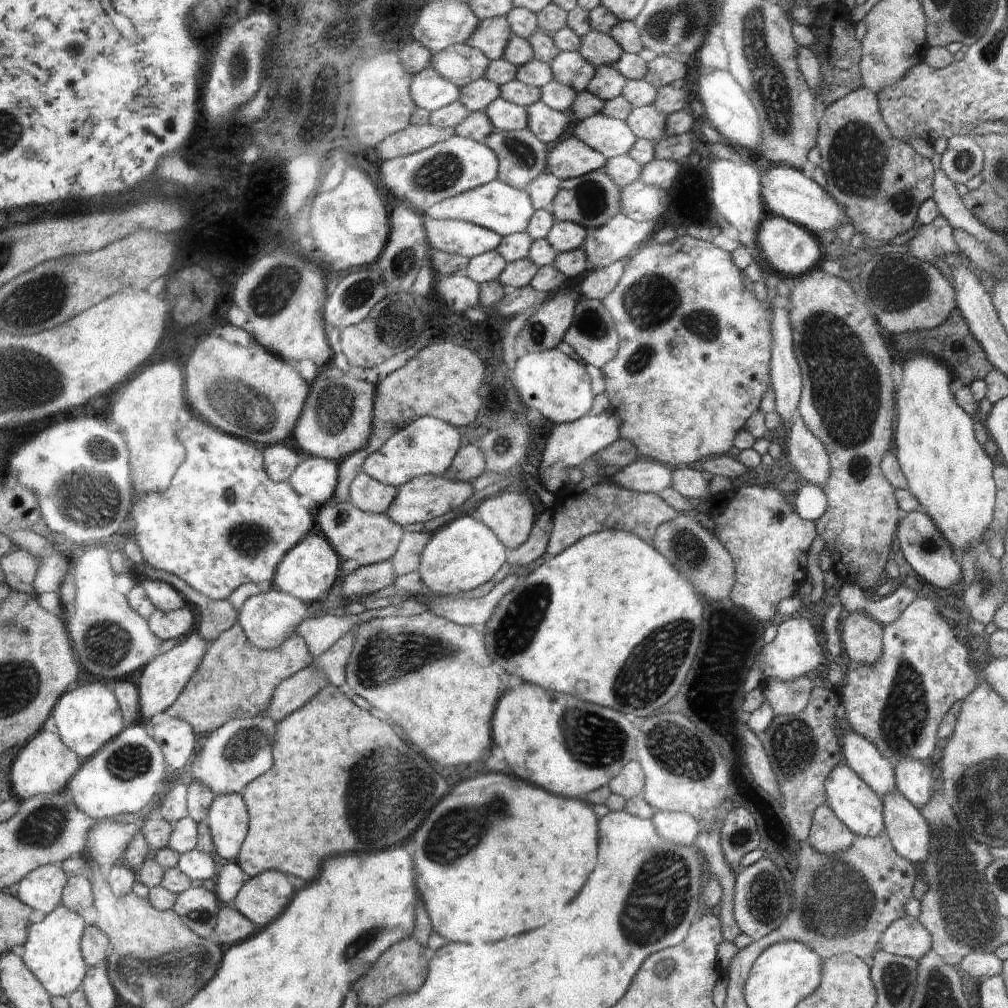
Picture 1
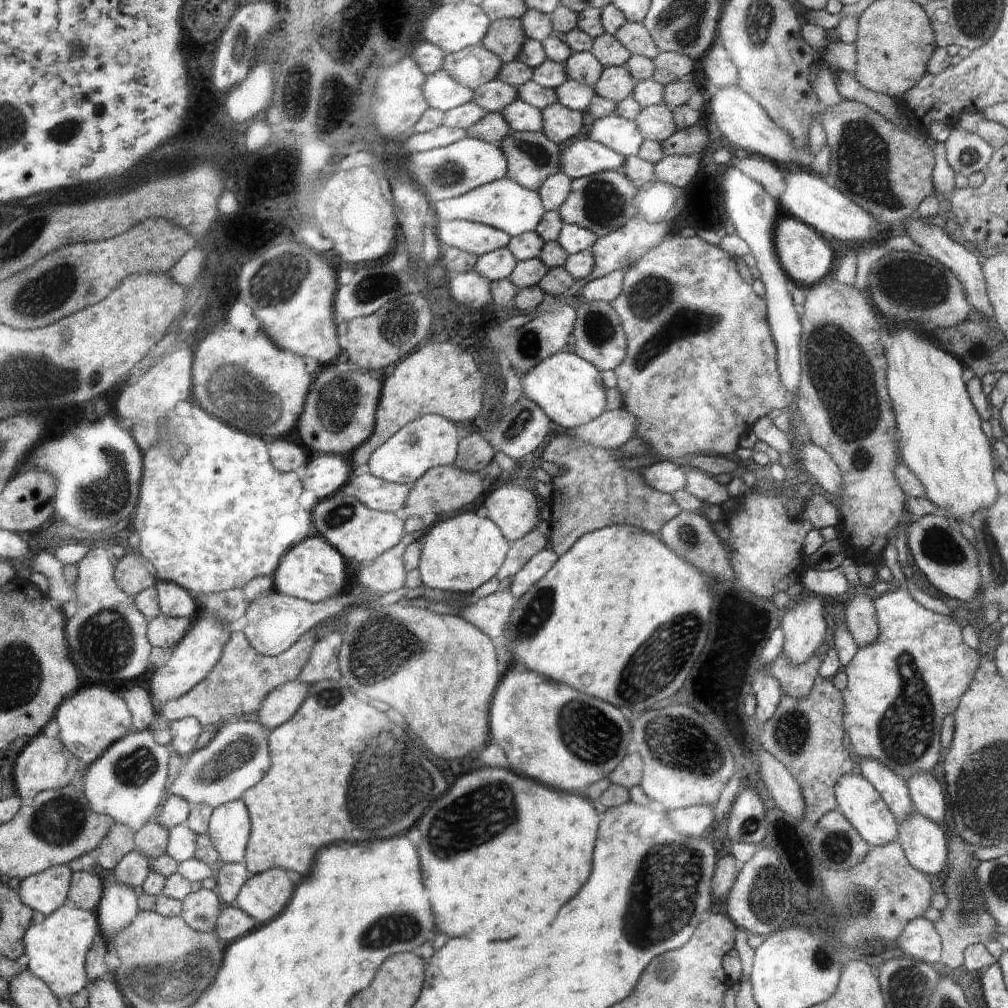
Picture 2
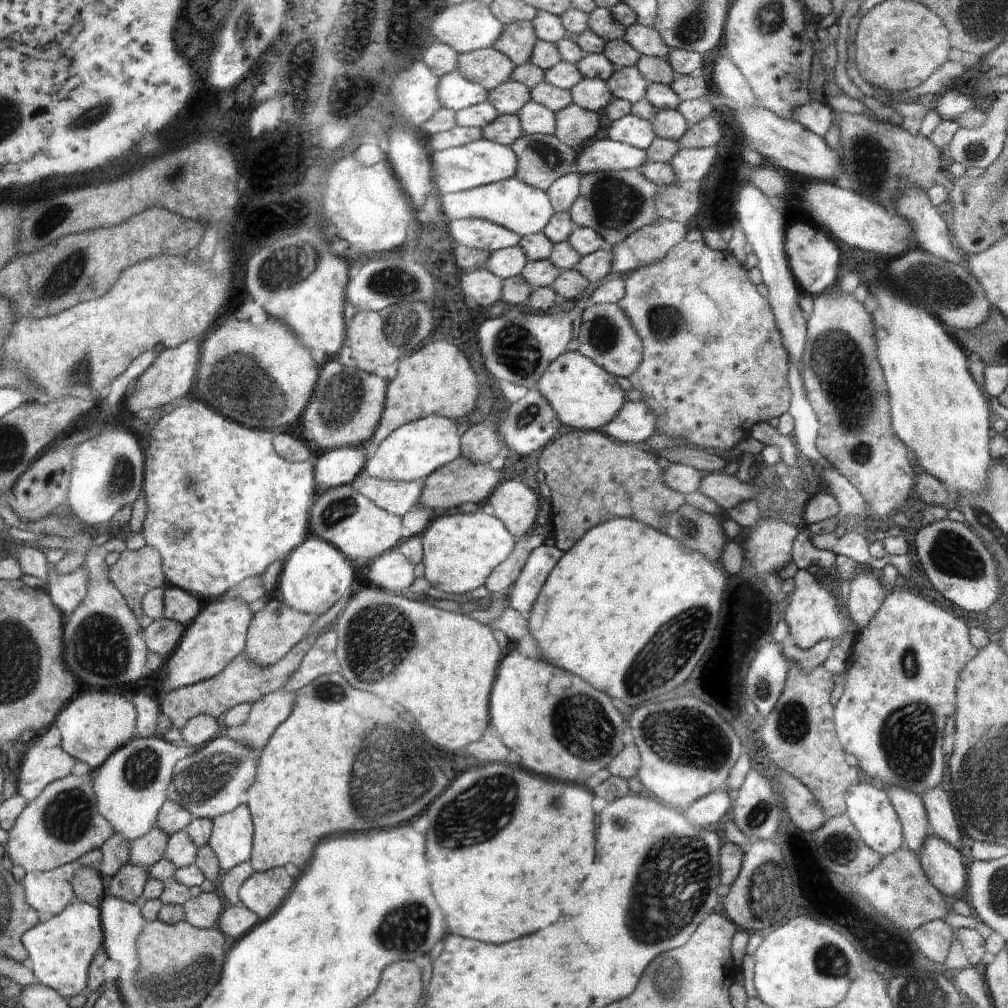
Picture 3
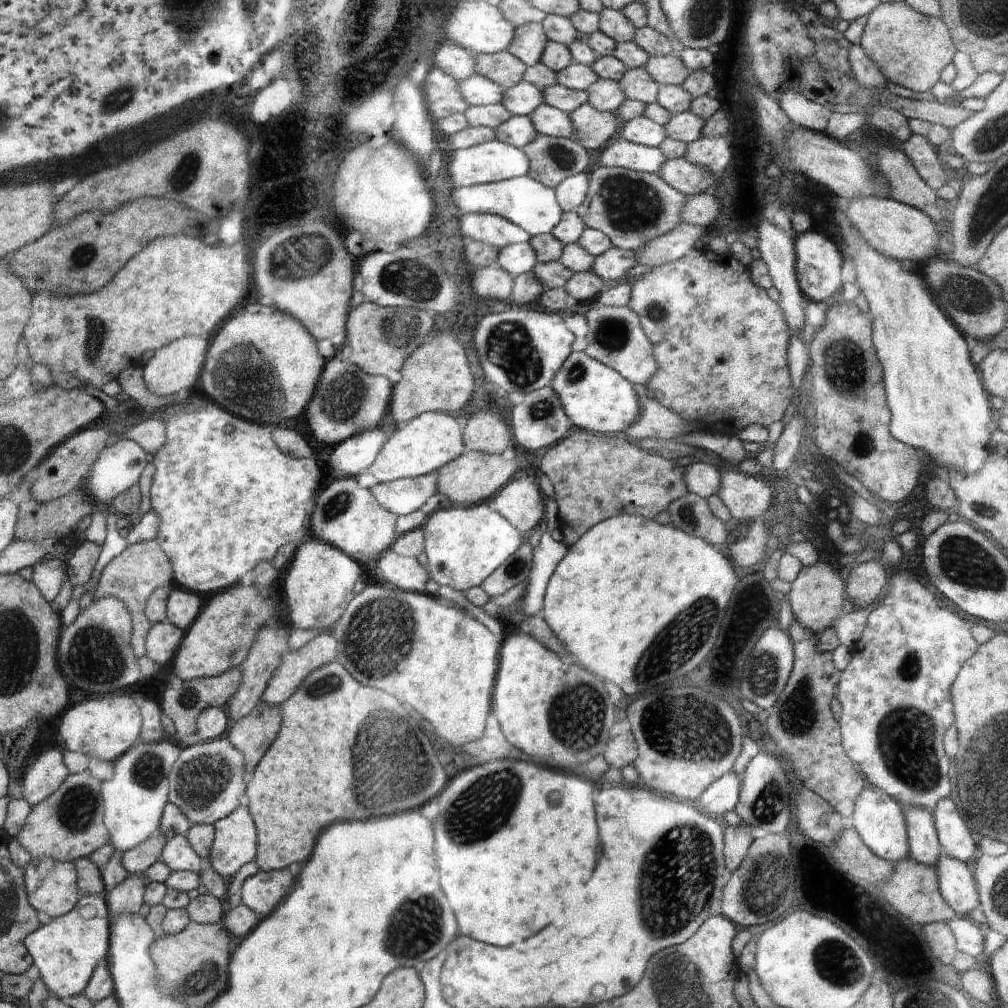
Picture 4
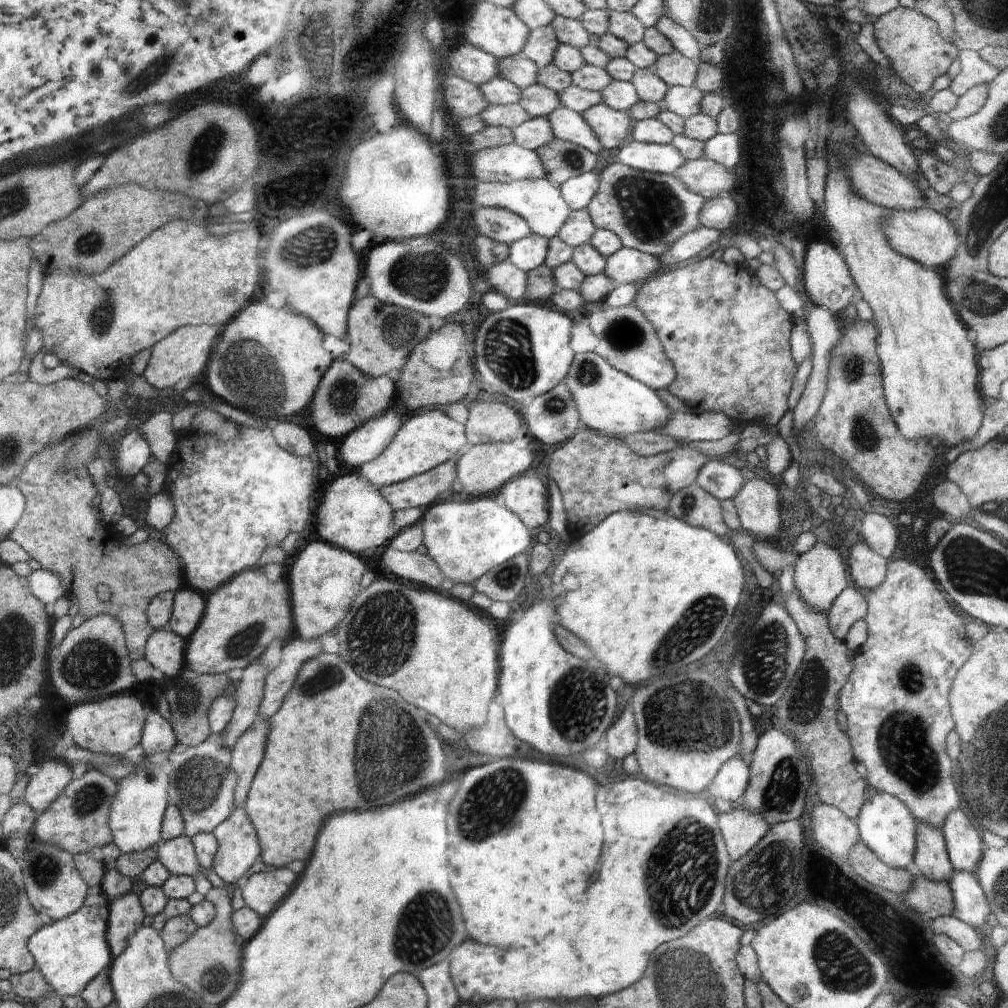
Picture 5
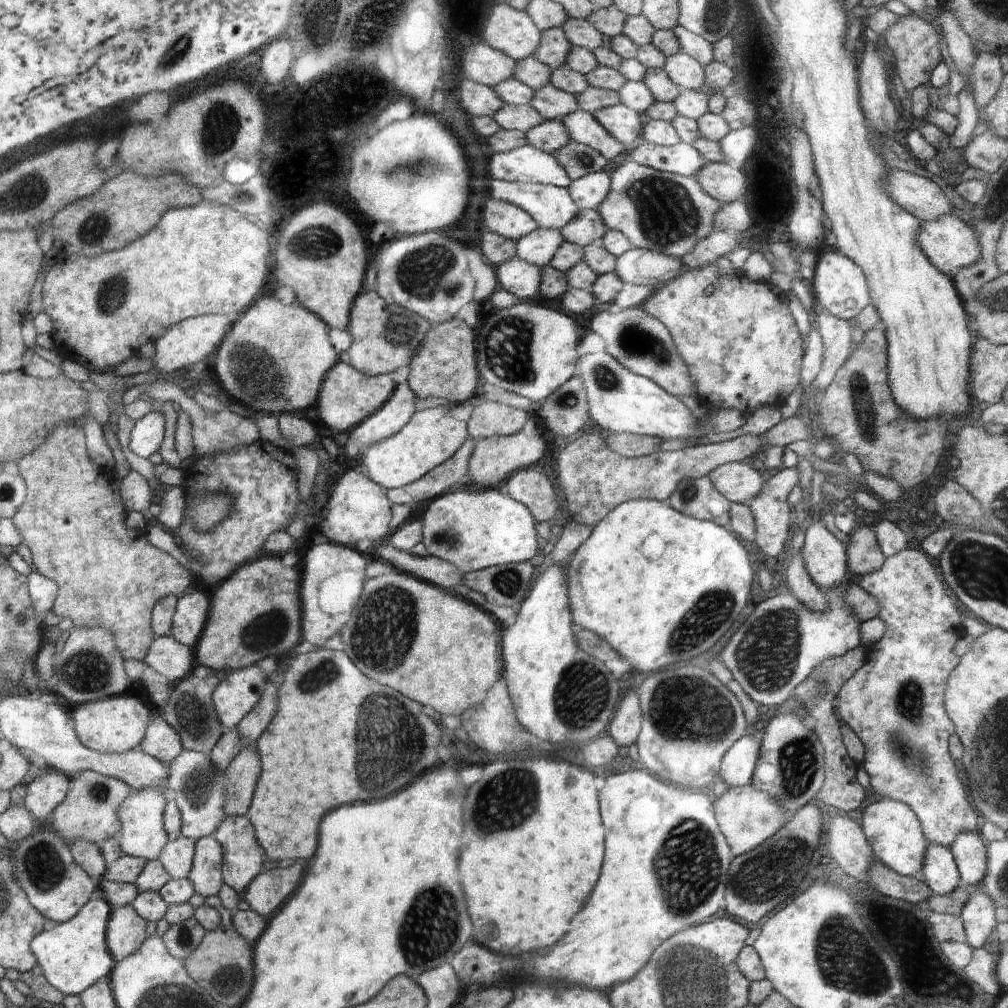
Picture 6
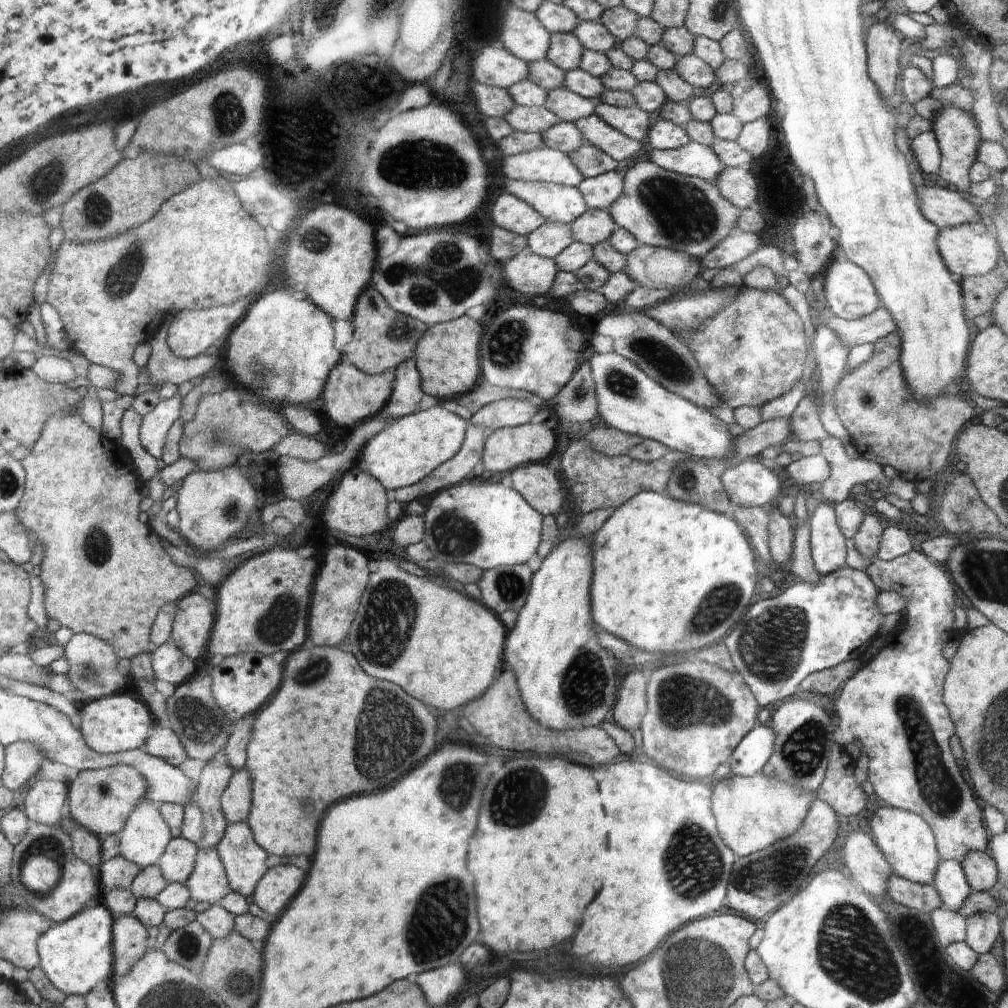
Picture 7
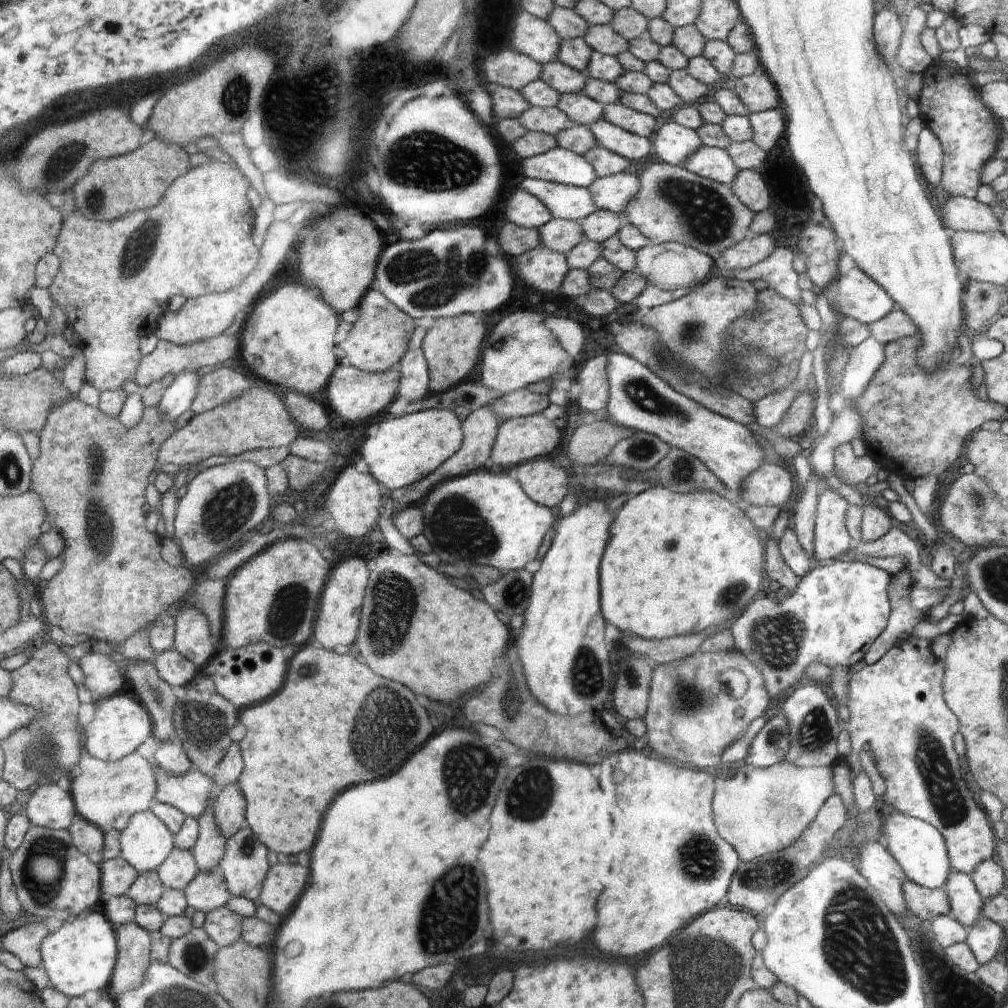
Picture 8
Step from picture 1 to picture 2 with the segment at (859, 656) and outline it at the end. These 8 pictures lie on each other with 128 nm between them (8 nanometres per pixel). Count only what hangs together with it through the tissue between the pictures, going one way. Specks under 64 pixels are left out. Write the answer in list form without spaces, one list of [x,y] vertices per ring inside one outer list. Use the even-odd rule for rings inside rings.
[[[864,589],[847,603],[846,626],[859,649],[874,645],[879,638],[878,615],[873,602],[875,596],[871,590]]]

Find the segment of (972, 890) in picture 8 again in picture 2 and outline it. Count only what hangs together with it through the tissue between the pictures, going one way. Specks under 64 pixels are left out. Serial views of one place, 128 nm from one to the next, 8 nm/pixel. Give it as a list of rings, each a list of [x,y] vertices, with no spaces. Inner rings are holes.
[[[870,757],[857,758],[857,766],[858,773],[879,791],[898,821],[903,821],[914,811],[907,782],[901,776],[893,773],[879,760]]]

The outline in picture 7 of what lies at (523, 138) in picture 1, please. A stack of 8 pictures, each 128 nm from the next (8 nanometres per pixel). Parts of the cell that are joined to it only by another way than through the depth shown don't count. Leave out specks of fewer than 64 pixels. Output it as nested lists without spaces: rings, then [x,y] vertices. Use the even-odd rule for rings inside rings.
[[[584,141],[580,148],[570,153],[571,161],[579,167],[580,174],[583,178],[595,177],[599,174],[614,171],[616,168],[616,160],[607,155],[599,147]]]

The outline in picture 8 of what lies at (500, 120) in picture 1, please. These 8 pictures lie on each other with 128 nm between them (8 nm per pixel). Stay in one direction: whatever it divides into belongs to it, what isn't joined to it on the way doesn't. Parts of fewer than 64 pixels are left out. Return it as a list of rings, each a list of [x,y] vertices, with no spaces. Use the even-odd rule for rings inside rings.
[[[602,117],[589,127],[598,145],[627,158],[629,161],[642,160],[650,152],[652,139],[639,137],[637,134],[628,132]]]

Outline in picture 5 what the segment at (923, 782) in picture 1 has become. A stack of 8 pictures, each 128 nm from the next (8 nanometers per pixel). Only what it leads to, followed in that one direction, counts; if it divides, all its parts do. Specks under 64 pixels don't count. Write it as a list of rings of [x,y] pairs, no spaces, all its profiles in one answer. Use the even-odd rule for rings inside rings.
[[[952,809],[940,830],[953,868],[974,873],[984,849],[980,831],[970,824],[962,809]]]

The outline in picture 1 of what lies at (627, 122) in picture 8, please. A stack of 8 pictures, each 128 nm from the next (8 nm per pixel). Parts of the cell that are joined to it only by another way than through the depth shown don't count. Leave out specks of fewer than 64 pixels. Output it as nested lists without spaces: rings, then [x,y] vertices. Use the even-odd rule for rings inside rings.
[[[538,101],[530,104],[528,110],[528,129],[544,143],[550,144],[562,136],[572,121],[570,112],[559,112],[548,104]]]

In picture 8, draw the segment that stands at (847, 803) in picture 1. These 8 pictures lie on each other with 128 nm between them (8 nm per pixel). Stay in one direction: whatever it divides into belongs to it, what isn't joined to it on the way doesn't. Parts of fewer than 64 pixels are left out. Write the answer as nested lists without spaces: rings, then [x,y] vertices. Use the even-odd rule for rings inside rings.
[[[894,810],[882,824],[882,842],[888,852],[903,868],[905,878],[929,889],[944,888],[947,876],[952,872],[950,859],[947,855],[947,845],[940,831],[919,819]]]

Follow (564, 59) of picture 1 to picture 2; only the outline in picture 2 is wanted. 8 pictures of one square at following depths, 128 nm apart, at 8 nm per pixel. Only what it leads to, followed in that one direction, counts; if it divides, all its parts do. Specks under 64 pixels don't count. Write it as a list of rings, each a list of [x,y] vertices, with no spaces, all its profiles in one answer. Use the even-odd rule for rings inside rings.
[[[573,52],[564,62],[568,79],[593,86],[599,81],[605,69],[602,63],[590,52]]]

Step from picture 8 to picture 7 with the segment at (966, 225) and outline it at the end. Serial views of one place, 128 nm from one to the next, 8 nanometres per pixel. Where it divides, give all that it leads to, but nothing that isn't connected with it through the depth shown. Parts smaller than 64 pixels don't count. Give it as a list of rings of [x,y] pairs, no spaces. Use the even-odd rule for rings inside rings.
[[[924,184],[916,187],[916,194],[924,218],[940,229],[979,220],[981,211],[958,191]]]

